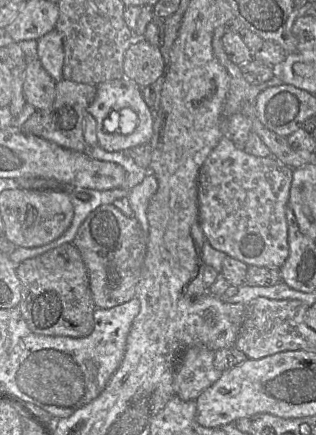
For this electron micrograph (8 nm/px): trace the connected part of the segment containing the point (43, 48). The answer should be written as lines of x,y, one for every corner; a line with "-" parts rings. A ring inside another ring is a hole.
54,29
37,40
38,59
57,82
63,79
64,47
61,35

